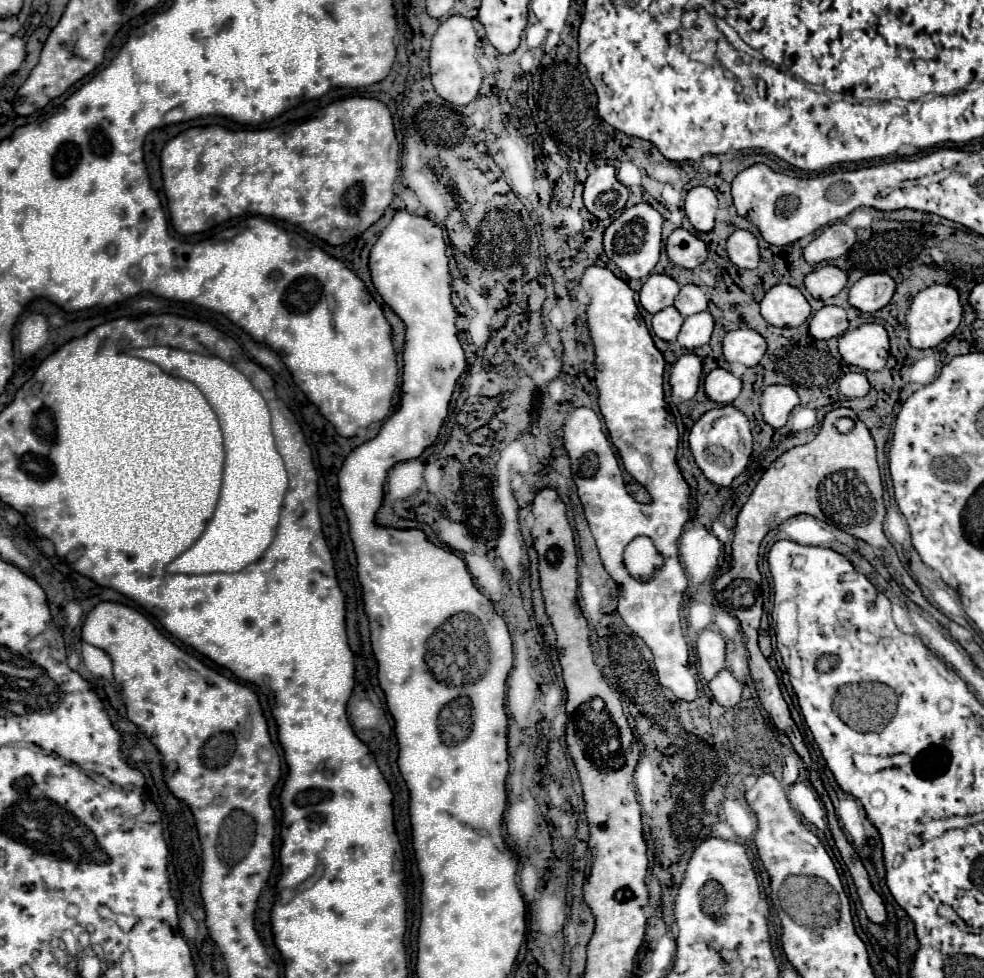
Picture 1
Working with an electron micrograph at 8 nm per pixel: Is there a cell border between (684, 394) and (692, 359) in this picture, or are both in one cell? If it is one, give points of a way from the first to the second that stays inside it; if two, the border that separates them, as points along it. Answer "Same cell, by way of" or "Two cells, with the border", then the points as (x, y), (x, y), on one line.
Same cell, by way of (686, 377)

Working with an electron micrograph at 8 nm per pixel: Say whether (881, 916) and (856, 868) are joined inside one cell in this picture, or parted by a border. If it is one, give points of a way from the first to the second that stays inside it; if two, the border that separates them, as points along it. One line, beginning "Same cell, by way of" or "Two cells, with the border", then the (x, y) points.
Same cell, by way of (862, 894)

